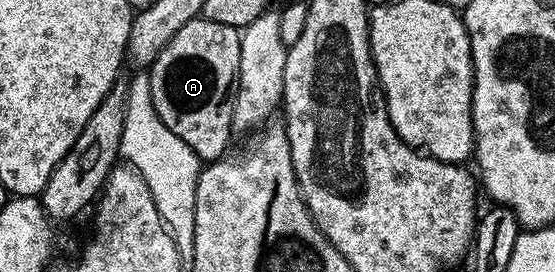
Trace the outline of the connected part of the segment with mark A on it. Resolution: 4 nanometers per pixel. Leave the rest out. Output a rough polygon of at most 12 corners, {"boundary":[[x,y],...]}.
{"boundary":[[196,16],[148,70],[202,163],[231,148],[241,32]]}

